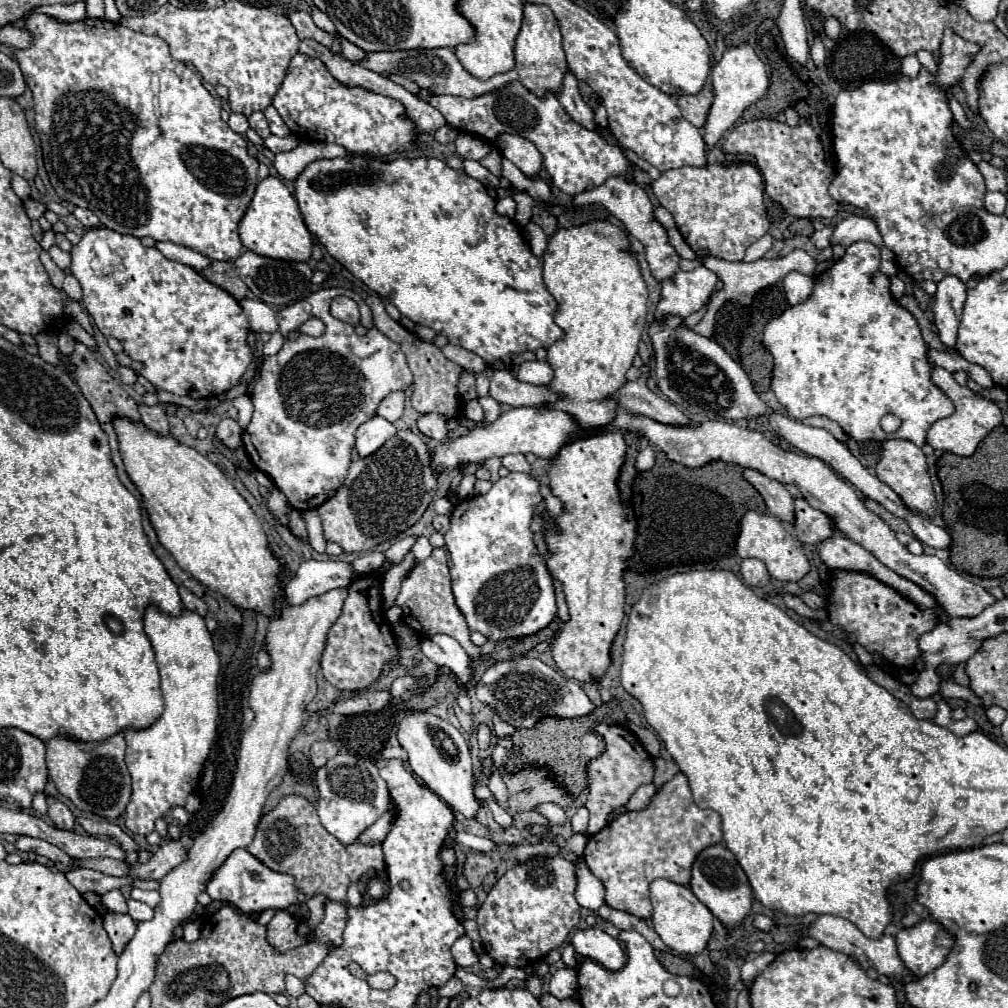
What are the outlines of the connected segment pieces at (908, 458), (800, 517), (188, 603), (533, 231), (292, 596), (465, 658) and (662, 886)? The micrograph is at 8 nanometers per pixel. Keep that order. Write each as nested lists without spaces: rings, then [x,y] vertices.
[[[890,439],[883,442],[882,454],[878,462],[878,478],[888,484],[910,510],[918,510],[920,514],[928,514],[934,516],[934,490],[932,490],[932,482],[930,476],[926,472],[926,456],[924,452],[912,444],[908,440]]]
[[[804,498],[794,500],[794,530],[804,544],[818,544],[836,532],[830,518],[824,512],[814,510]]]
[[[178,586],[178,594],[180,594],[180,598],[182,598],[182,604],[184,604],[184,608],[188,608],[188,610],[194,610],[194,612],[198,612],[200,616],[206,616],[206,612],[208,612],[208,606],[206,606],[206,602],[204,602],[202,598],[198,598],[194,592],[186,590],[184,586]]]
[[[530,222],[528,226],[528,232],[530,232],[530,248],[532,248],[532,254],[536,256],[536,258],[542,258],[544,256],[544,252],[546,252],[546,236],[544,236],[544,232],[542,232],[542,228],[540,226],[536,226],[534,222]]]
[[[304,560],[296,576],[284,586],[286,604],[298,606],[316,594],[334,588],[346,588],[356,574],[348,562],[338,560]]]
[[[434,634],[420,638],[422,652],[438,666],[446,666],[458,674],[460,680],[468,680],[470,676],[470,656],[464,648],[446,634]]]
[[[654,880],[650,884],[650,902],[654,906],[652,926],[664,940],[664,944],[680,954],[694,956],[702,952],[712,936],[712,912],[692,894],[688,886],[670,882],[670,880]]]

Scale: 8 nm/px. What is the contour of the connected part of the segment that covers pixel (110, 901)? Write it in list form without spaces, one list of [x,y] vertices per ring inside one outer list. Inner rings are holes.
[[[110,890],[106,894],[102,894],[102,904],[110,910],[110,912],[118,912],[118,914],[126,914],[126,898],[122,896],[120,890]]]

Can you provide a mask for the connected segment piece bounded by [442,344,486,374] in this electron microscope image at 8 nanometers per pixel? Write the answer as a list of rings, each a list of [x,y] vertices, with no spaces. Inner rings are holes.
[[[446,344],[446,346],[442,348],[442,352],[444,352],[444,356],[446,356],[448,360],[452,360],[452,362],[460,364],[462,368],[468,368],[468,370],[470,370],[470,372],[474,372],[474,374],[478,374],[480,370],[484,370],[484,368],[486,368],[486,364],[482,362],[482,358],[478,358],[474,352],[466,350],[466,348],[462,348],[462,346]]]

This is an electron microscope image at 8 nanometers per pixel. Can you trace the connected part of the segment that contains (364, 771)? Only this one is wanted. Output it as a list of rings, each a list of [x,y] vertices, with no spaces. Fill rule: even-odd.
[[[338,754],[332,760],[328,760],[326,766],[316,770],[316,786],[320,792],[320,798],[316,802],[320,822],[344,846],[360,842],[360,834],[366,828],[370,828],[390,808],[388,786],[378,774],[374,762],[370,760]]]

